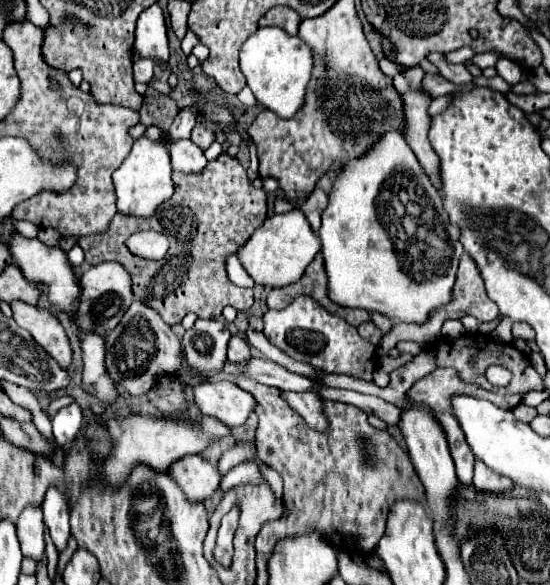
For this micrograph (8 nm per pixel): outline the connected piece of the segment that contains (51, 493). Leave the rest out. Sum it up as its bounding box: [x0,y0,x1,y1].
[42,487,70,553]

